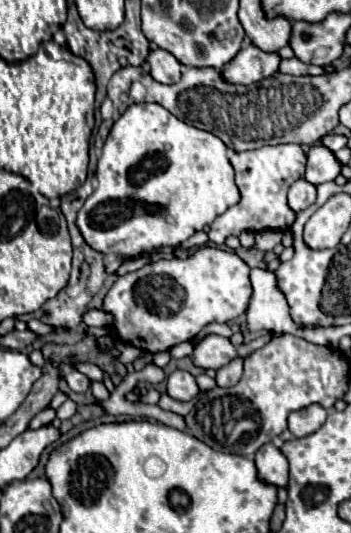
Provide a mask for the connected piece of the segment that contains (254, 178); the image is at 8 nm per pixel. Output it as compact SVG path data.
M296 143L266 145L254 151L242 151L242 153L230 151L228 155L236 173L240 201L210 225L209 240L214 245L222 245L226 237L240 235L242 231L262 231L262 229L288 231L296 219L296 213L290 209L286 193L288 187L298 177L304 177L306 169L307 158L300 145Z

